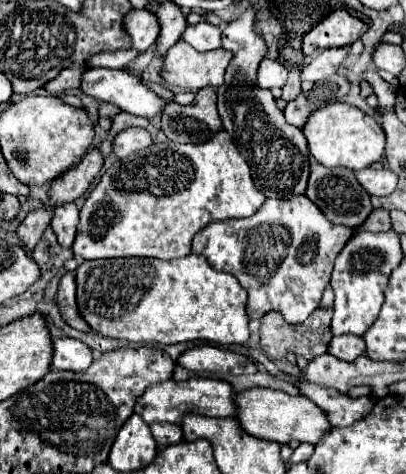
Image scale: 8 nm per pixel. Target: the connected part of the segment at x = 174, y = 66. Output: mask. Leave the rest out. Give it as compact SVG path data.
M181 39L167 51L161 67L161 77L173 87L191 91L199 91L203 87L219 87L223 83L229 61L231 51L223 47L199 53Z

